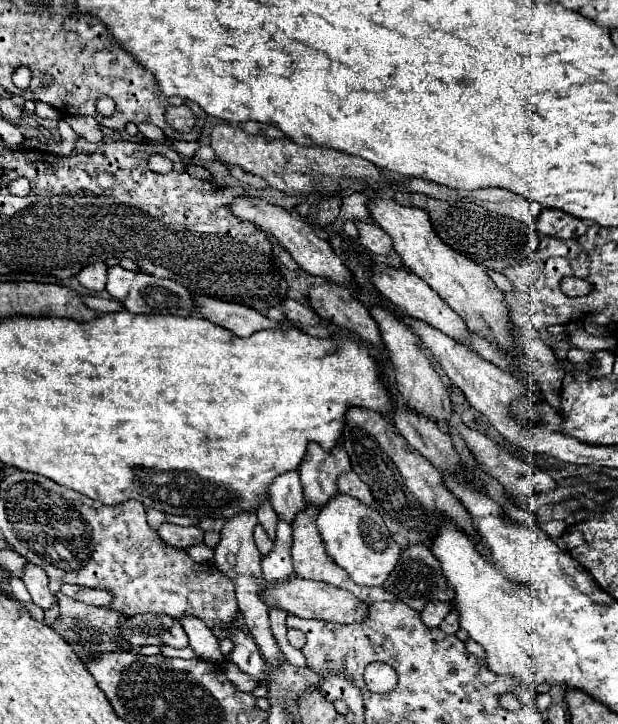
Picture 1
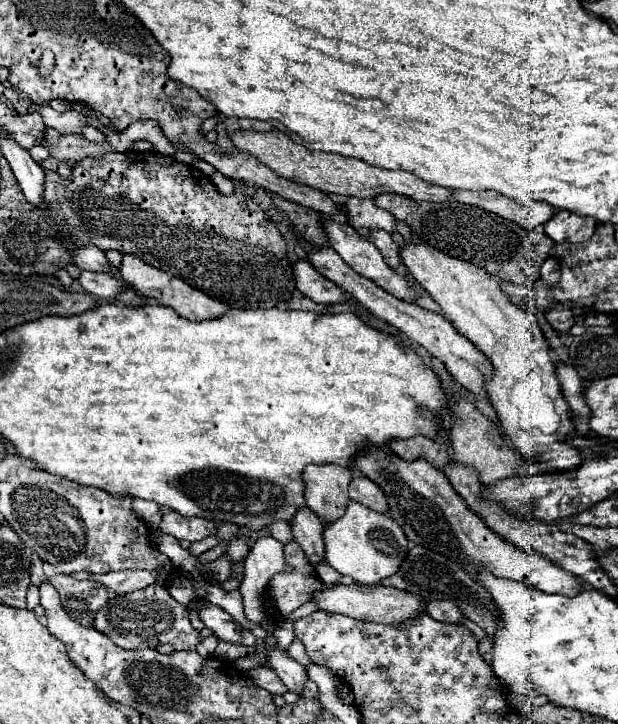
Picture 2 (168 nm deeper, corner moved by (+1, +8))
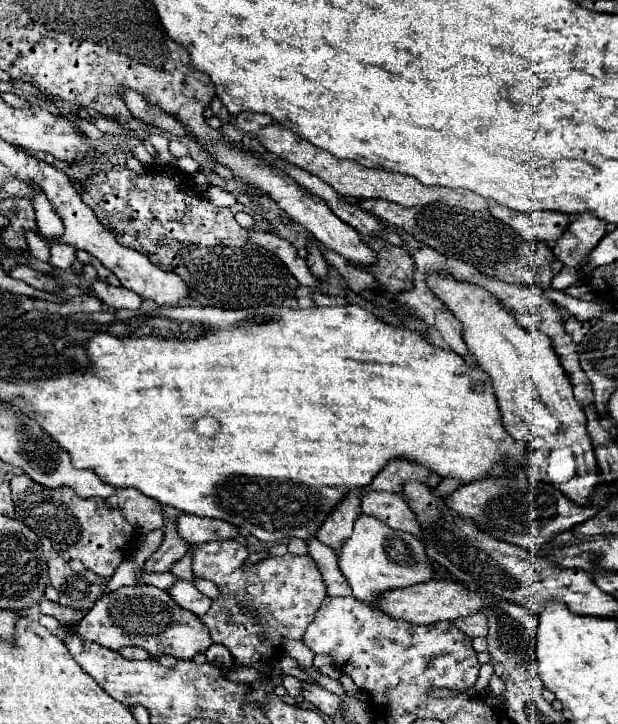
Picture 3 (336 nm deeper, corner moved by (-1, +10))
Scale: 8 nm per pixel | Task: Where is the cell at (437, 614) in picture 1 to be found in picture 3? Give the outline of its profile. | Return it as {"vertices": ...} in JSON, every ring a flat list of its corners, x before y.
{"vertices":[[475,612,471,616,461,616,457,620,453,620,455,626,465,632,467,636,475,638,475,636,487,636,487,616,483,612]]}

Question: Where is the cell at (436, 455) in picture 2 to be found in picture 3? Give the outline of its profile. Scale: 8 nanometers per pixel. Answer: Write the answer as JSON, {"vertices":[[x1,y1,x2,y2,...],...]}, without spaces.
{"vertices":[[391,458,385,468,373,478,373,482,369,484,371,490,385,490,385,492,395,492,395,494,401,494,401,486,403,482,407,480,417,480,417,482,423,482,427,484,429,488,435,488,439,484,439,474,431,472,429,468,417,464,417,462,411,462,407,458]]}

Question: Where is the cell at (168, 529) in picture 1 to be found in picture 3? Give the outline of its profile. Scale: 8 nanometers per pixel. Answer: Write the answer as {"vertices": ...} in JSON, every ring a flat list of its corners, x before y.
{"vertices":[[181,512,175,522,177,522,179,536,191,546,201,542,211,542,211,540,231,540,237,538,239,534,239,530,233,524,227,524,223,520,213,520,213,518,187,516,185,512]]}

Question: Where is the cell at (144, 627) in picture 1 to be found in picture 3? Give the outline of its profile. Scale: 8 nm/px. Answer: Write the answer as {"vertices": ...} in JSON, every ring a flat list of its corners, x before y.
{"vertices":[[149,584,123,586,105,594,95,606,79,620,77,632,91,642,97,642,109,650,121,650,125,646,145,648,153,658,171,654,175,658,193,658,197,652,205,652,213,642,207,626,189,610,181,608,169,592,163,592]]}

